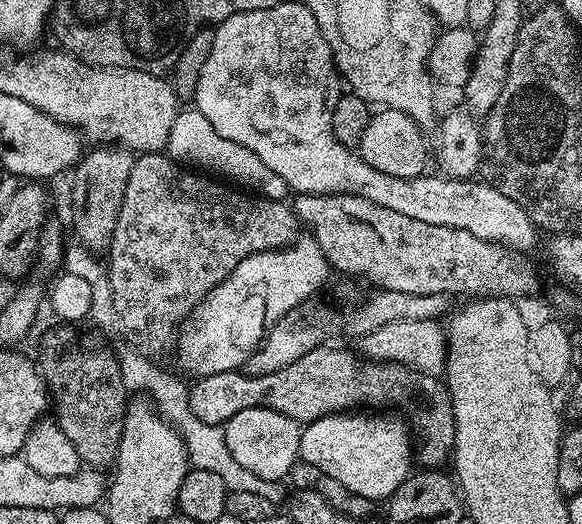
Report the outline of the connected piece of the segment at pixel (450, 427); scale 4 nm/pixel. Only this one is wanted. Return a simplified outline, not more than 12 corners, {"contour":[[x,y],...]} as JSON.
{"contour":[[319,345],[276,372],[199,376],[188,407],[218,427],[269,407],[307,425],[396,409],[418,463],[456,445],[445,380]]}

